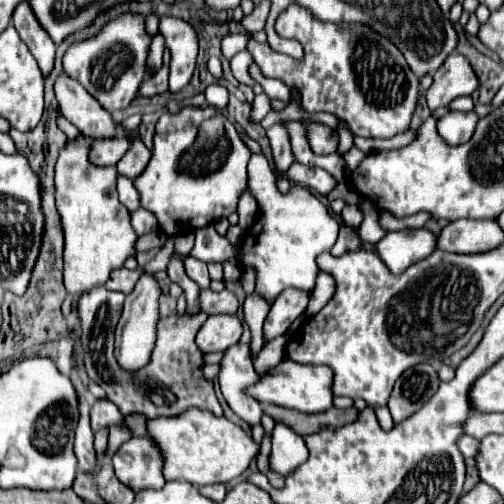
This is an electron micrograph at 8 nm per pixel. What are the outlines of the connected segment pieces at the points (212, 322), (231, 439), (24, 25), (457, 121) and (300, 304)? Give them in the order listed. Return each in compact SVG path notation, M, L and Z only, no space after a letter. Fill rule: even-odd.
M211 315L197 331L197 345L203 353L225 351L241 337L241 321L235 315Z
M191 407L181 415L149 419L147 435L161 451L165 481L183 479L195 487L229 483L239 477L259 453L259 445L239 425L197 407Z
M25 1L19 3L17 9L13 11L13 23L15 23L15 29L17 29L19 37L25 41L31 55L37 59L37 65L41 67L43 77L47 77L53 71L55 49L57 47L49 39L49 35L41 29L41 25L37 23L33 11L29 9L29 5ZM25 15L29 15L29 17L25 17Z
M451 111L437 121L437 129L441 131L441 135L447 143L459 145L473 137L477 123L479 123L479 115L475 111L467 111L467 113Z
M287 289L283 291L275 303L271 305L271 311L263 323L263 337L275 339L277 335L283 335L287 327L305 311L309 301L309 293Z

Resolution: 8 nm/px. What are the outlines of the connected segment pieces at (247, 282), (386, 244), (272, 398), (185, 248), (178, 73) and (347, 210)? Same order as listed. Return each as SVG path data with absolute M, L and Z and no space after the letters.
M251 267L245 268L240 283L246 295L249 295L254 292L256 283L255 270Z
M427 229L393 231L375 243L375 253L385 267L393 271L393 275L401 275L401 271L405 271L409 265L435 251L435 239L437 235Z
M283 359L277 367L269 369L265 375L259 375L257 383L253 383L249 389L245 389L245 393L261 403L289 407L289 409L295 409L301 413L319 413L333 405L331 379L333 379L333 373L325 365L299 365L289 359Z
M185 233L185 235L175 237L175 253L187 257L191 249L193 249L193 233Z
M163 17L159 23L159 33L165 37L171 51L169 91L175 93L181 91L193 75L197 59L197 33L187 21L175 17Z
M345 205L343 211L341 211L341 217L351 227L359 227L361 221L363 221L363 213L361 213L361 209L357 205Z

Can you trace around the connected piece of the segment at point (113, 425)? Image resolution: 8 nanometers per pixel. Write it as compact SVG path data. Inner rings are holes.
M97 399L91 407L91 427L93 431L99 431L103 427L107 429L123 429L125 415L121 415L119 407L111 403L109 399Z

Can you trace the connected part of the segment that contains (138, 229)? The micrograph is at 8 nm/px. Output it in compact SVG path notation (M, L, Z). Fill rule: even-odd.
M142 207L137 211L131 212L131 224L138 236L142 236L158 228L155 215Z

